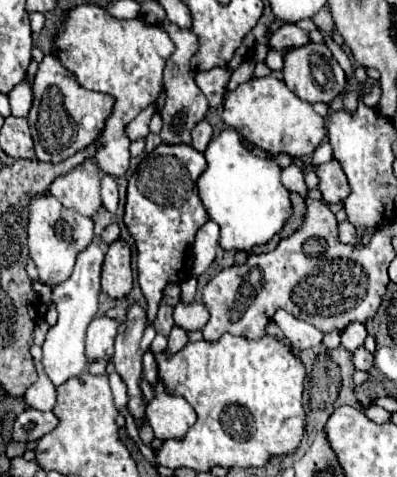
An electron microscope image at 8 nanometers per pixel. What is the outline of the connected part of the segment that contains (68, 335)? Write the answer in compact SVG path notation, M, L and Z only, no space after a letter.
M93 239L77 255L77 263L75 263L71 277L67 281L63 281L59 287L55 287L51 293L51 299L59 313L59 321L55 327L49 329L47 339L43 343L43 367L55 387L59 387L67 379L71 379L87 369L89 361L85 357L85 331L97 313L97 297L101 293L99 277L101 277L103 257L105 257L105 251L101 249L99 241Z

